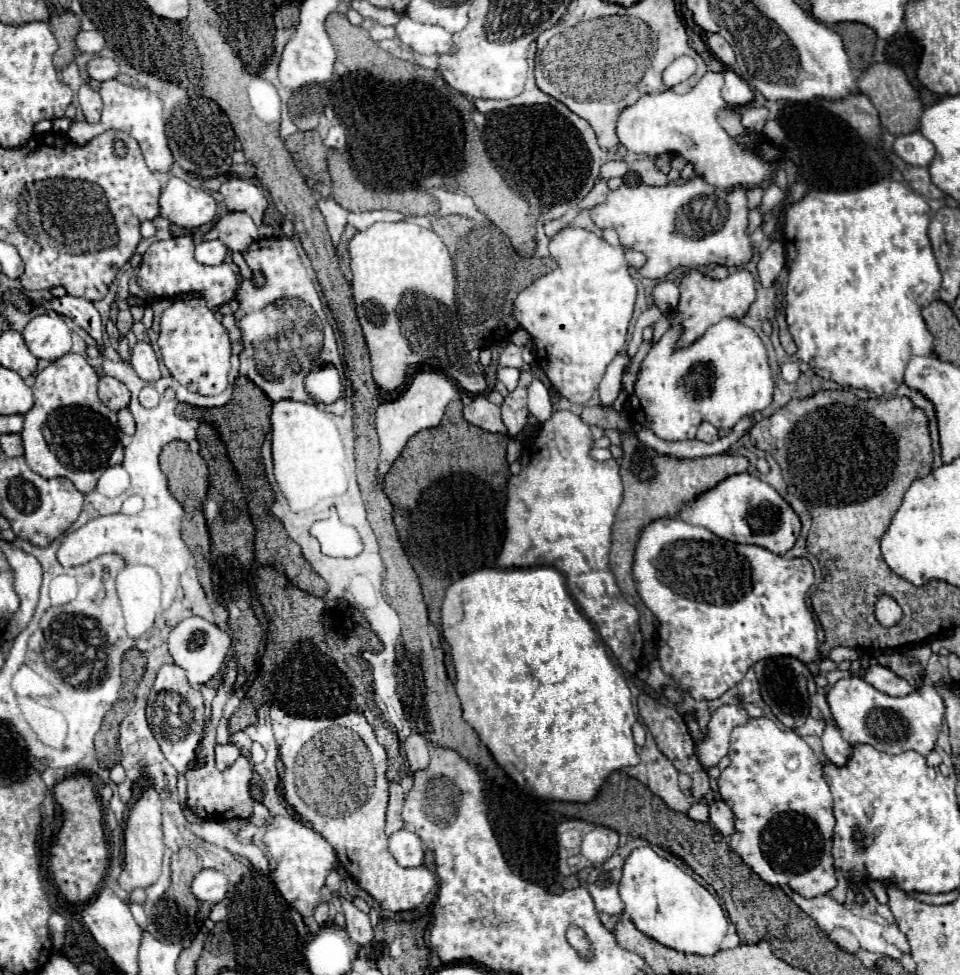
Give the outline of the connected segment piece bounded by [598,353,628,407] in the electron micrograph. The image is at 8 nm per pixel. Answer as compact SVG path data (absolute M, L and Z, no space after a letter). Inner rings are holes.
M622 353L608 365L606 375L604 375L604 379L600 381L600 387L598 387L602 407L610 407L614 403L614 399L618 397L618 393L622 389L622 367L626 363L628 363L628 357Z

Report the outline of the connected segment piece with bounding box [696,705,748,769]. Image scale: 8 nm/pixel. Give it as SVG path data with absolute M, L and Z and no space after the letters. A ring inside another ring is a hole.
M722 705L710 719L706 741L698 743L698 759L708 769L718 765L718 761L728 755L730 733L736 725L744 725L748 721L748 713L742 705Z

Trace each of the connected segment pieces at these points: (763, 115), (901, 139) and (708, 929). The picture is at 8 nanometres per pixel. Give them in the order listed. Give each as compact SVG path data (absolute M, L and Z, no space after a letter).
M748 107L744 113L742 113L742 125L752 129L752 131L758 131L764 127L768 119L768 109L766 107Z
M920 131L898 135L892 143L892 151L914 167L928 167L936 153L934 145Z
M638 847L624 861L620 897L626 905L626 915L636 929L654 941L674 951L704 957L712 957L720 951L720 943L728 929L728 917L718 899L692 875L684 873L672 861L656 855L650 847Z

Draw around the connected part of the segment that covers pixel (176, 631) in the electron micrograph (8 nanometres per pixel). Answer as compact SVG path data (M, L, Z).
M190 617L190 619L180 621L170 631L168 647L170 647L170 655L174 657L174 663L180 665L186 671L190 685L200 687L222 671L222 667L226 663L226 657L230 653L232 641L230 641L230 635L226 631L218 629L214 623L210 623L202 617Z

